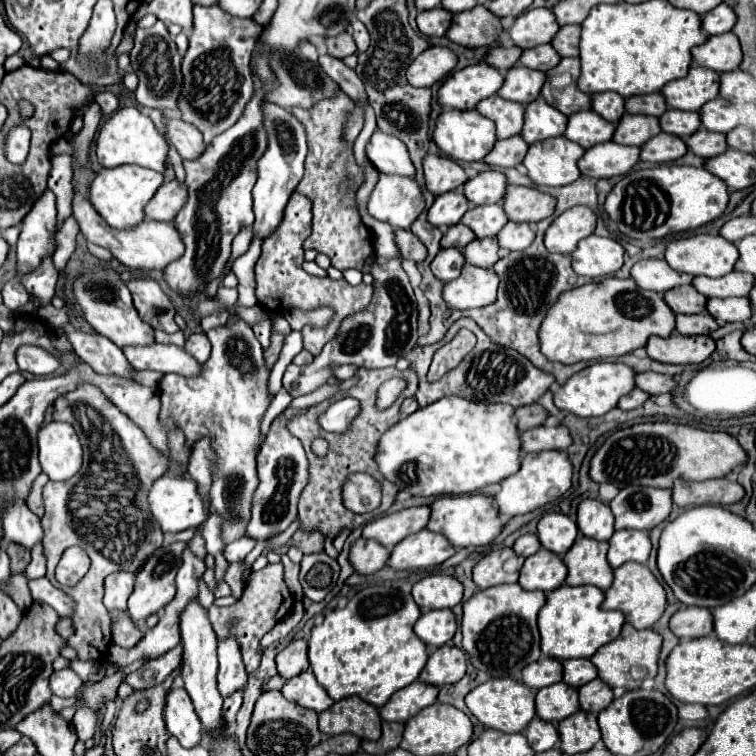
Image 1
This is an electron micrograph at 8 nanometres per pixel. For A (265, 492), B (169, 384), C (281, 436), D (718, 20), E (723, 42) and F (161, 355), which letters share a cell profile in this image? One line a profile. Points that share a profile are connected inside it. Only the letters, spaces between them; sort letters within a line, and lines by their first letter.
A C
B
D
E
F

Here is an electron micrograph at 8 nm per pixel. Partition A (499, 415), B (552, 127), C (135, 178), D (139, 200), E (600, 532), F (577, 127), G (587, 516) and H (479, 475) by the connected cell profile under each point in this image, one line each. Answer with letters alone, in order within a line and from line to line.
A H
B
C D
E G
F

